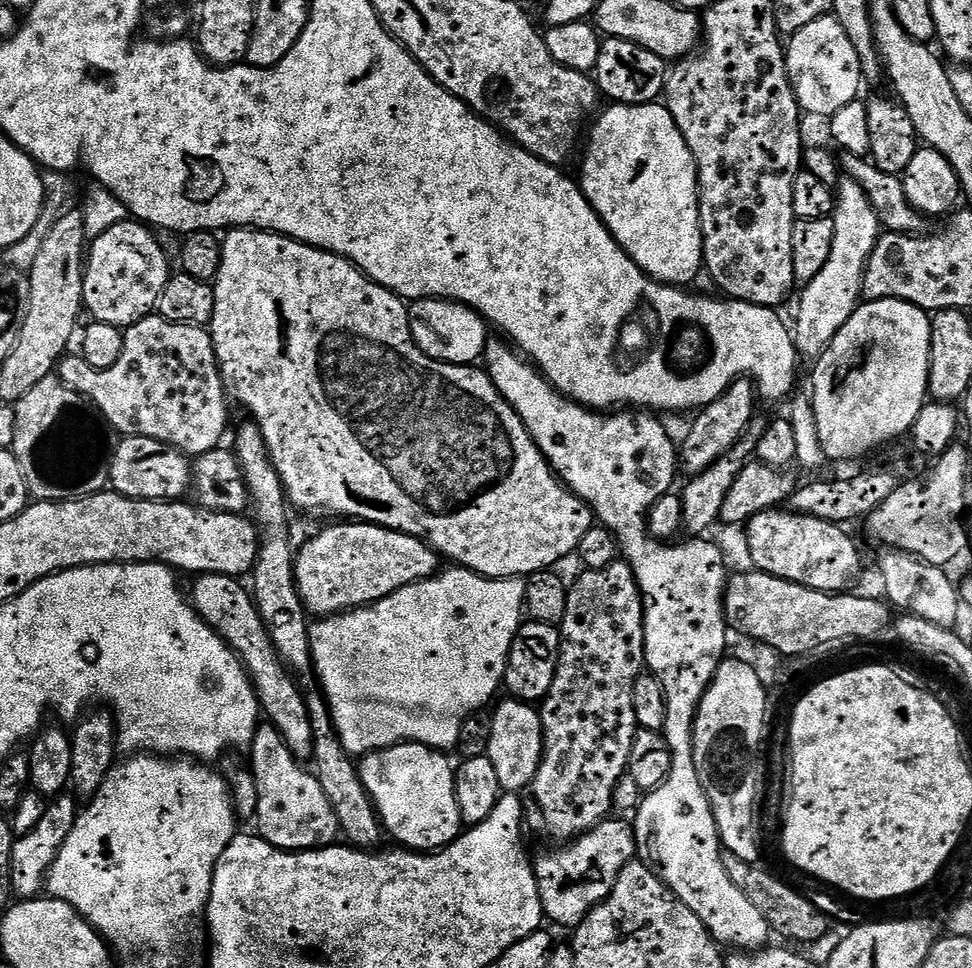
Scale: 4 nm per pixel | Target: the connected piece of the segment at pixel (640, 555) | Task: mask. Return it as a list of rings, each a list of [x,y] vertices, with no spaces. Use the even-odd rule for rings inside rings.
[[[489,339],[484,346],[483,363],[488,377],[506,398],[506,402],[522,418],[532,441],[560,477],[567,488],[592,508],[593,517],[616,538],[618,552],[634,570],[634,578],[644,599],[644,663],[647,671],[655,676],[666,698],[664,737],[672,757],[670,774],[652,792],[643,797],[636,812],[636,850],[648,852],[646,863],[662,878],[665,886],[704,923],[717,944],[728,950],[760,950],[769,943],[770,929],[764,915],[744,894],[734,886],[724,865],[722,845],[716,819],[708,801],[706,790],[698,778],[692,749],[692,726],[696,710],[711,684],[718,666],[725,659],[730,629],[724,618],[724,585],[730,572],[724,567],[722,551],[708,538],[688,538],[685,544],[661,542],[648,531],[648,512],[664,493],[671,493],[678,472],[678,448],[659,424],[657,417],[648,410],[616,410],[611,414],[586,408],[563,396],[549,384],[538,371],[507,339]]]

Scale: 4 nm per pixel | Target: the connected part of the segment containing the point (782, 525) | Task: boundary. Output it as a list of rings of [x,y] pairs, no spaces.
[[[769,510],[746,524],[752,567],[774,578],[794,582],[819,592],[847,593],[860,572],[860,552],[839,523],[806,516],[793,510]]]

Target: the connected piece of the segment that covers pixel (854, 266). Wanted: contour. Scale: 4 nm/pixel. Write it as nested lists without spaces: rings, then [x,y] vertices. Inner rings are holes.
[[[844,178],[835,189],[836,211],[832,213],[834,222],[834,242],[826,266],[818,270],[813,280],[799,289],[800,301],[796,304],[796,325],[791,325],[792,342],[801,357],[823,357],[827,347],[851,318],[862,296],[862,275],[868,255],[872,253],[882,225],[876,217],[874,206],[866,198],[858,182]]]

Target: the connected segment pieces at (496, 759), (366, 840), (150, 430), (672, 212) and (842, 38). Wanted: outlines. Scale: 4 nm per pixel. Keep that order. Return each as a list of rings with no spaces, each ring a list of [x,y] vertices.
[[[504,698],[496,712],[491,713],[492,729],[488,757],[494,762],[501,789],[508,794],[520,794],[532,783],[534,774],[538,774],[540,759],[544,753],[544,731],[540,713],[531,703],[515,698]]]
[[[309,695],[308,713],[310,714],[310,730],[312,731],[312,755],[310,757],[311,767],[322,786],[322,791],[326,793],[326,798],[330,798],[330,806],[340,823],[340,830],[349,845],[372,850],[382,837],[382,825],[380,818],[376,814],[376,807],[372,804],[372,799],[368,797],[366,786],[360,780],[360,773],[353,757],[342,746],[342,742],[336,737],[336,727],[332,721],[332,711],[328,709],[328,702],[323,695]]]
[[[158,314],[147,316],[145,320],[140,320],[136,324],[132,324],[129,328],[123,329],[123,342],[121,353],[118,354],[117,361],[108,369],[96,371],[91,368],[80,354],[68,354],[61,359],[58,365],[58,380],[59,383],[65,384],[67,388],[72,388],[79,396],[87,398],[93,409],[97,413],[104,415],[104,420],[112,428],[117,428],[120,431],[121,437],[126,436],[141,436],[142,438],[154,438],[163,444],[169,444],[172,448],[177,448],[189,458],[195,458],[206,454],[210,450],[221,447],[224,436],[224,431],[228,428],[228,404],[230,405],[229,397],[226,395],[224,379],[220,373],[220,363],[216,357],[214,350],[214,342],[212,341],[211,331],[205,330],[203,327],[194,324],[175,324],[169,320],[163,320]]]
[[[660,102],[646,104],[609,103],[604,113],[601,111],[595,117],[596,125],[588,136],[588,153],[584,156],[584,165],[578,175],[578,187],[584,193],[588,204],[600,215],[600,220],[608,228],[612,237],[620,243],[620,249],[633,260],[647,276],[661,284],[673,286],[688,286],[693,283],[696,275],[704,268],[704,239],[700,229],[700,179],[696,173],[696,163],[690,154],[690,146],[686,146],[686,138],[682,138],[682,130],[674,122],[667,106]]]
[[[831,14],[820,16],[814,22],[810,22],[810,26],[802,26],[802,30],[798,30],[791,36],[786,44],[784,61],[788,67],[788,80],[792,84],[796,100],[807,115],[809,112],[812,116],[831,118],[842,106],[854,102],[861,95],[862,73],[858,62],[858,52],[854,50],[854,42],[850,42],[846,30],[842,30],[842,22],[838,22]]]

